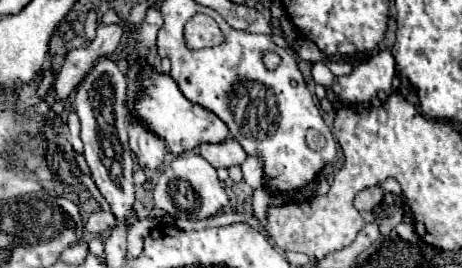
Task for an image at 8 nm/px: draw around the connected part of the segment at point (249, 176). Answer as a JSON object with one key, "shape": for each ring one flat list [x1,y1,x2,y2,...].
{"shape":[[248,157,242,165,242,173,244,173,244,181,250,185,250,187,262,187,264,179,262,179,262,171,260,171,260,159,256,157]]}

